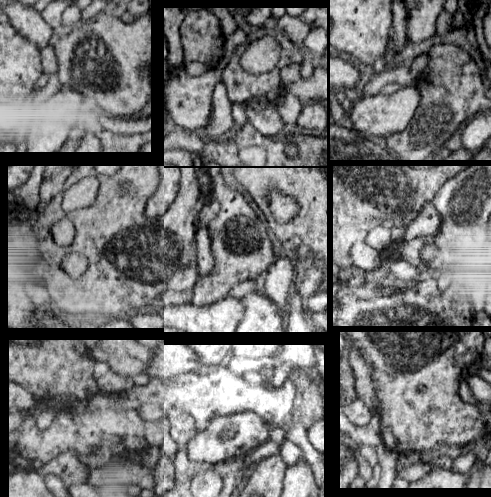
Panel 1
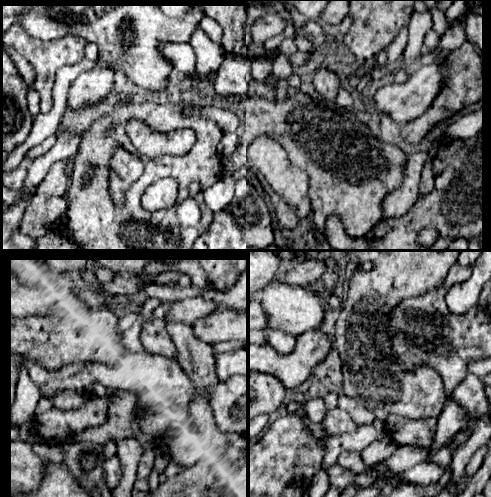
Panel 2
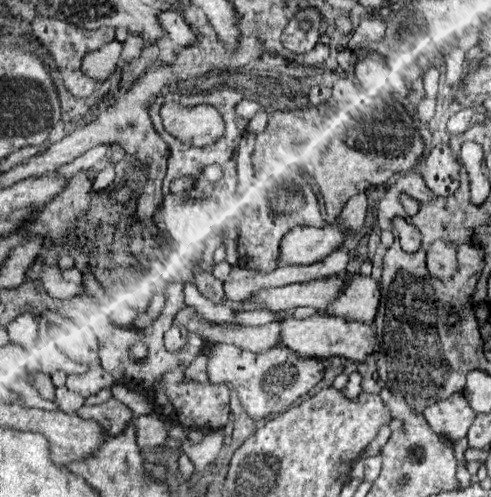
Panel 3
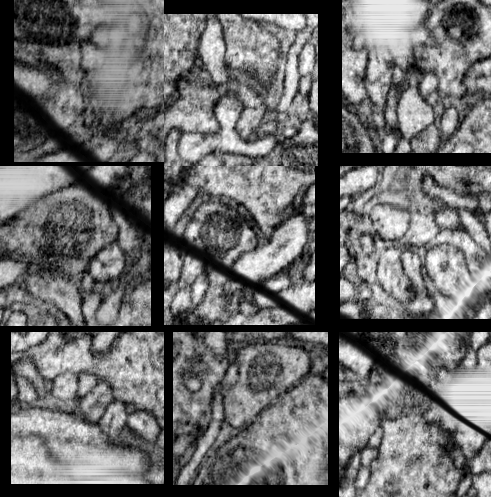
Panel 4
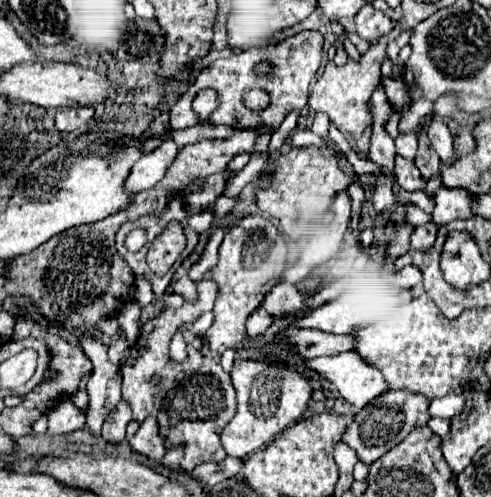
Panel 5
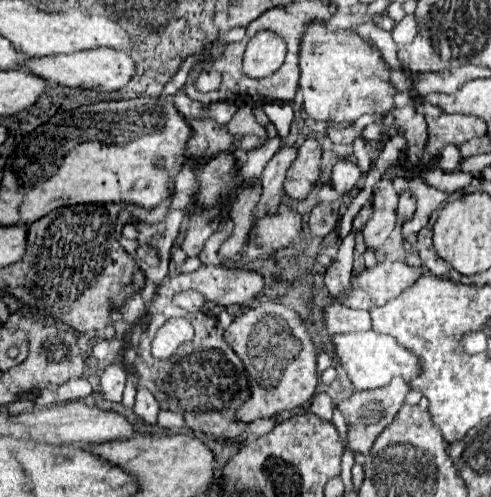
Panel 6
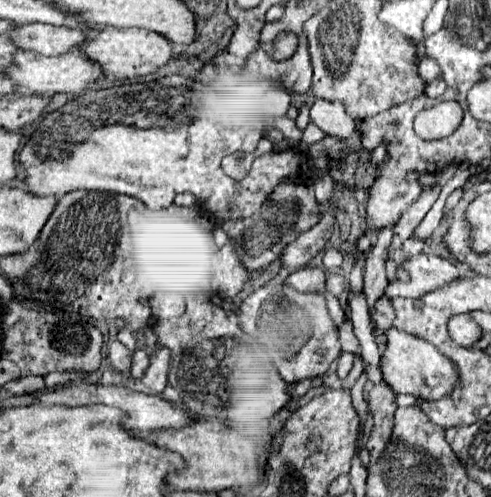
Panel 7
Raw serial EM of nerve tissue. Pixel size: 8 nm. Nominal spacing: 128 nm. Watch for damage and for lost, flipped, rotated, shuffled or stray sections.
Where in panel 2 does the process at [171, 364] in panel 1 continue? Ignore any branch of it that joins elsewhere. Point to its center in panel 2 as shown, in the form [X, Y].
[227, 324]

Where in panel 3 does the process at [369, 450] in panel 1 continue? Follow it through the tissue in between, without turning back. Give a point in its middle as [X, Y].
[302, 459]

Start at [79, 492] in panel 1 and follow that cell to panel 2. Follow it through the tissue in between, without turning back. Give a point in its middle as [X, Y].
[112, 468]

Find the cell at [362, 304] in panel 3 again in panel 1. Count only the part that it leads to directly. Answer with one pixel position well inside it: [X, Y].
[263, 326]

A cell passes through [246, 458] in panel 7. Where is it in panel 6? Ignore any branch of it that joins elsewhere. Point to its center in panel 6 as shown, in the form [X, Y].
[171, 469]

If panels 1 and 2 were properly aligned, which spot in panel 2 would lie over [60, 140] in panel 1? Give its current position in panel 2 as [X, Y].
[91, 130]

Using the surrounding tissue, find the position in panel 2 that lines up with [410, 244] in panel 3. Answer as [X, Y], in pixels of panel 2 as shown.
[374, 258]

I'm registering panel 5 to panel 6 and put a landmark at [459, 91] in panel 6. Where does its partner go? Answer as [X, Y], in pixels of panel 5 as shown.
[463, 110]

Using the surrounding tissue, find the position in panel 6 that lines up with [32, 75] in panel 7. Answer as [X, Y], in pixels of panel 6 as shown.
[15, 94]

